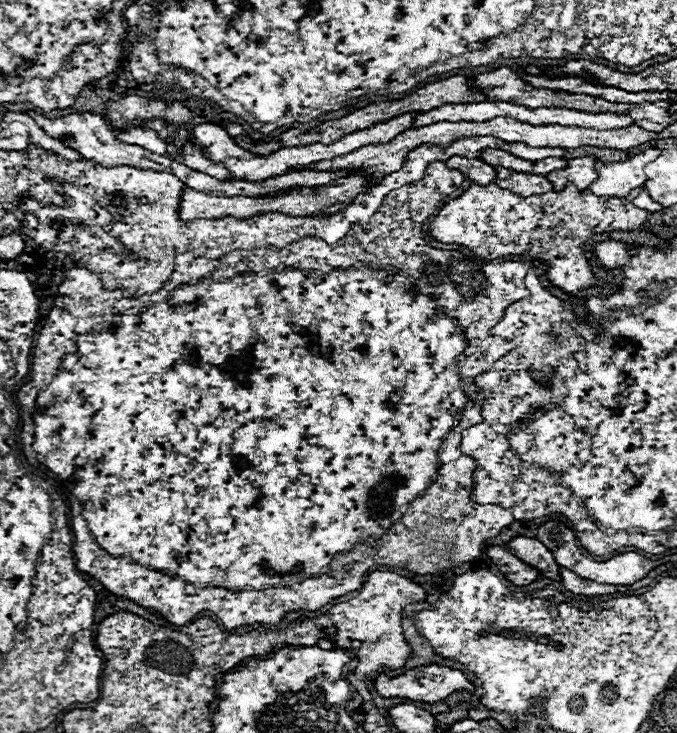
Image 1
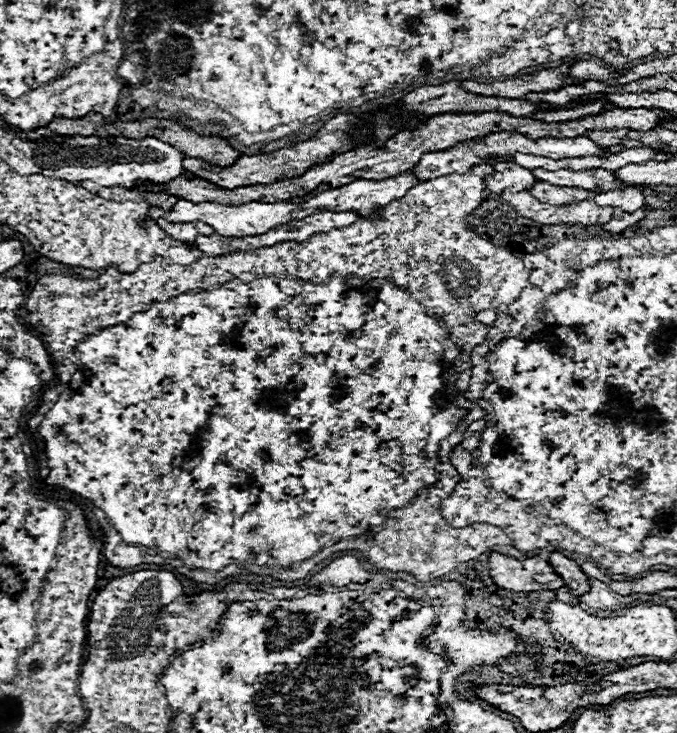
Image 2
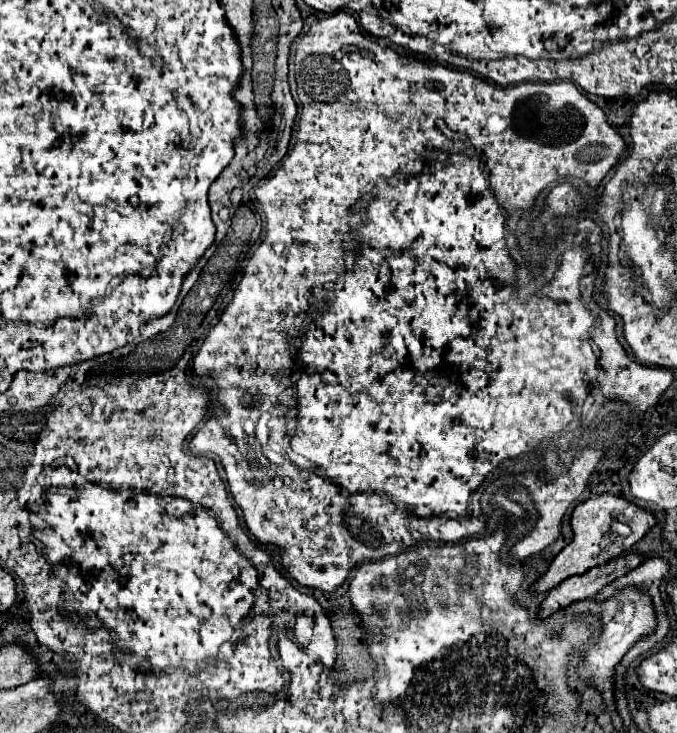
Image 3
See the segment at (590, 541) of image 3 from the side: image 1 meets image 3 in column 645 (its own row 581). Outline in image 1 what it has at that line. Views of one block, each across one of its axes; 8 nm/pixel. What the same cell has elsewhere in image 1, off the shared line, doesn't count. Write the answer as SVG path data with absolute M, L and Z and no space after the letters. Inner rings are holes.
M488 546L486 554L494 562L494 566L506 576L506 580L510 580L514 586L528 586L536 582L540 576L536 568L524 564L520 558L516 558L514 554L500 546Z

